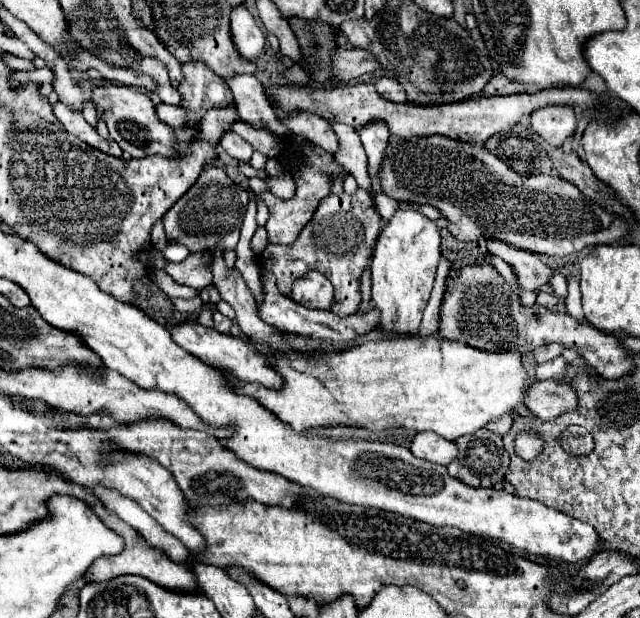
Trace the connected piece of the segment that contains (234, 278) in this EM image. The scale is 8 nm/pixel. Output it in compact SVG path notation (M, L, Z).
M216 249L214 251L214 281L212 285L218 289L220 297L230 303L236 311L236 321L240 325L240 329L244 331L244 335L252 341L258 341L262 345L272 345L272 347L282 347L282 349L290 349L288 341L276 333L270 325L262 323L262 319L256 313L256 301L244 281L244 277L240 275L240 271L234 267L230 269L224 263L224 249Z

